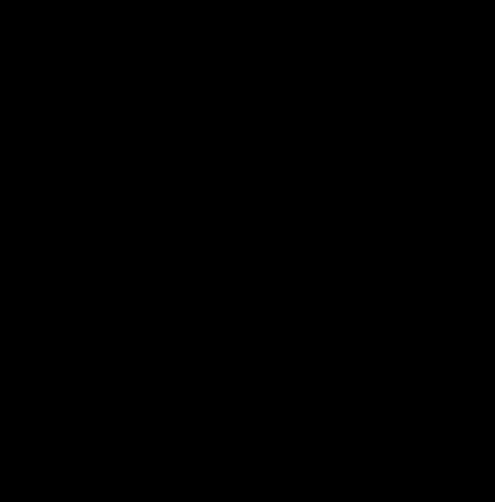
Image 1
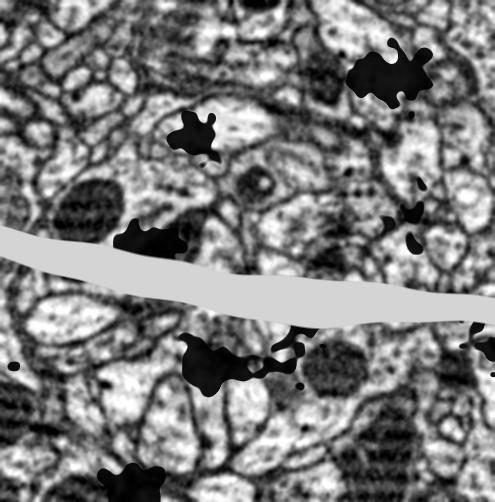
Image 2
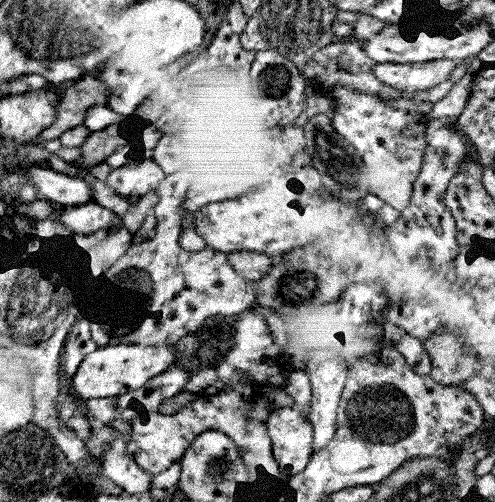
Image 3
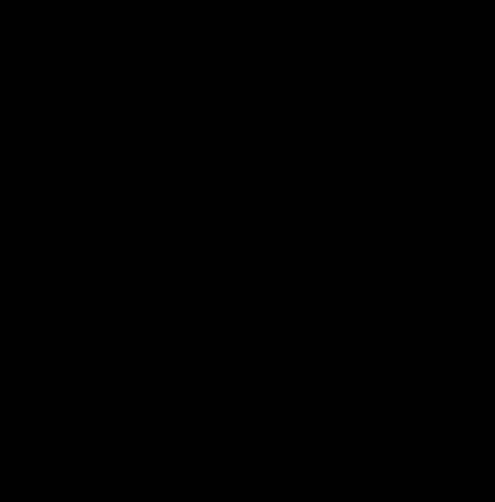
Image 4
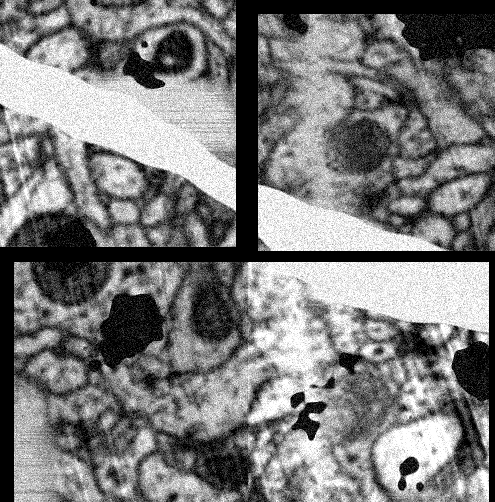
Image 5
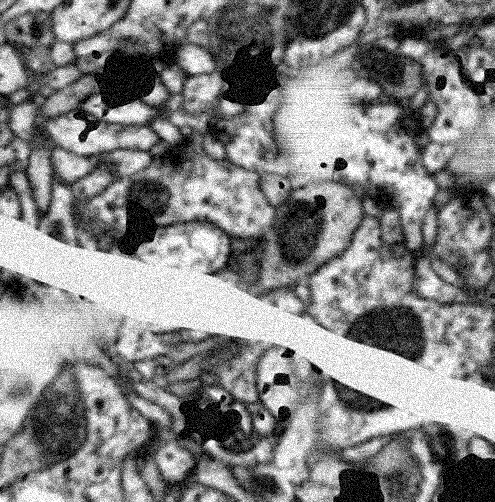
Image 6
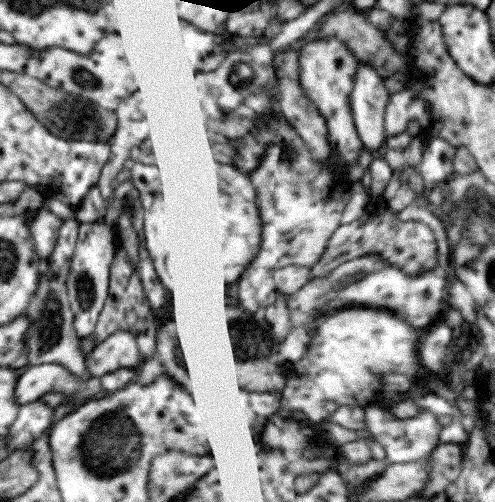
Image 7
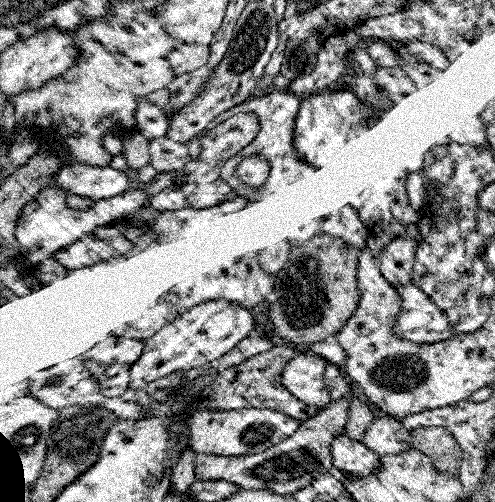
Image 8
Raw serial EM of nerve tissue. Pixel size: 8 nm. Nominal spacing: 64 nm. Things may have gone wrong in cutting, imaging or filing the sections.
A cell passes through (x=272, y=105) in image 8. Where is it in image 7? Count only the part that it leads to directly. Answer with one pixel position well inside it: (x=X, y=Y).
(x=419, y=296)

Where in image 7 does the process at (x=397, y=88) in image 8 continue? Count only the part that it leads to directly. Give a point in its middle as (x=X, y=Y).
(x=406, y=440)

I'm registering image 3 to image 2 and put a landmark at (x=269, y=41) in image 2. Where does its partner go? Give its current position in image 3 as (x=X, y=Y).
(x=281, y=126)

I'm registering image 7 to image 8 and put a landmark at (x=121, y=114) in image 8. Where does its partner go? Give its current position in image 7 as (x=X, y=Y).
(x=441, y=130)

